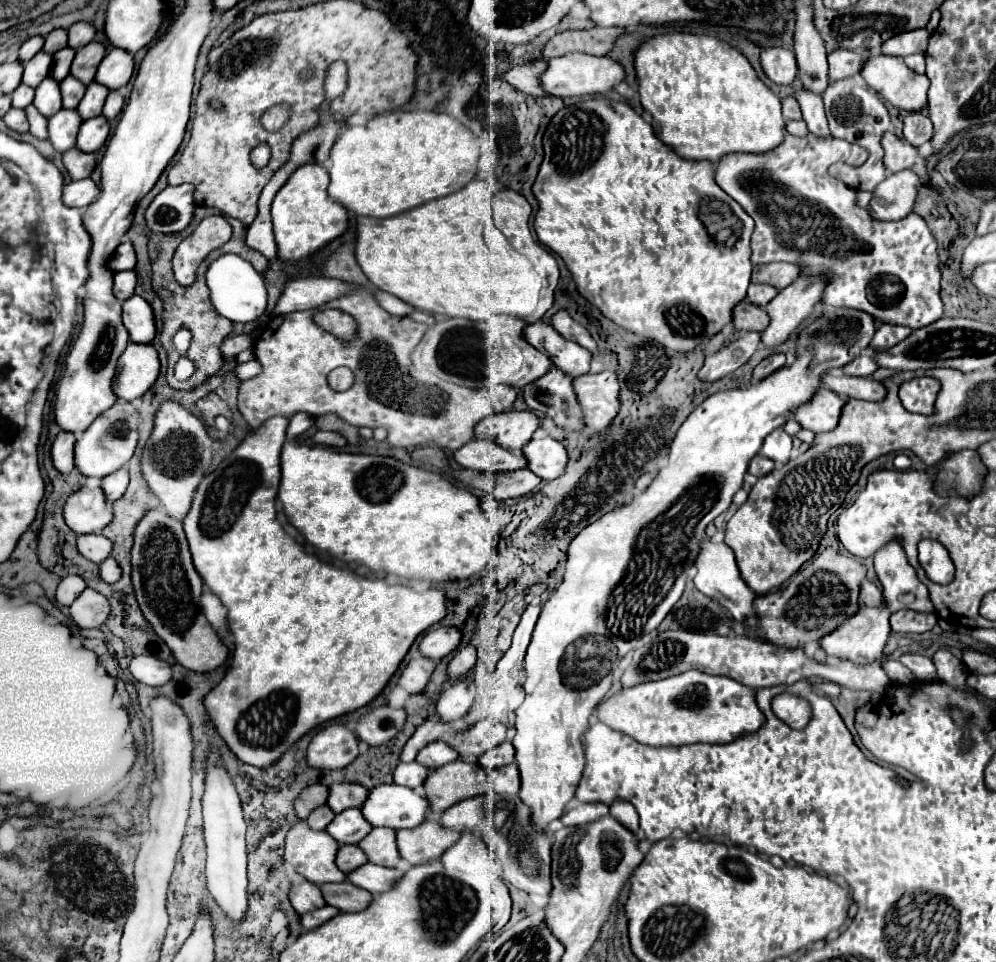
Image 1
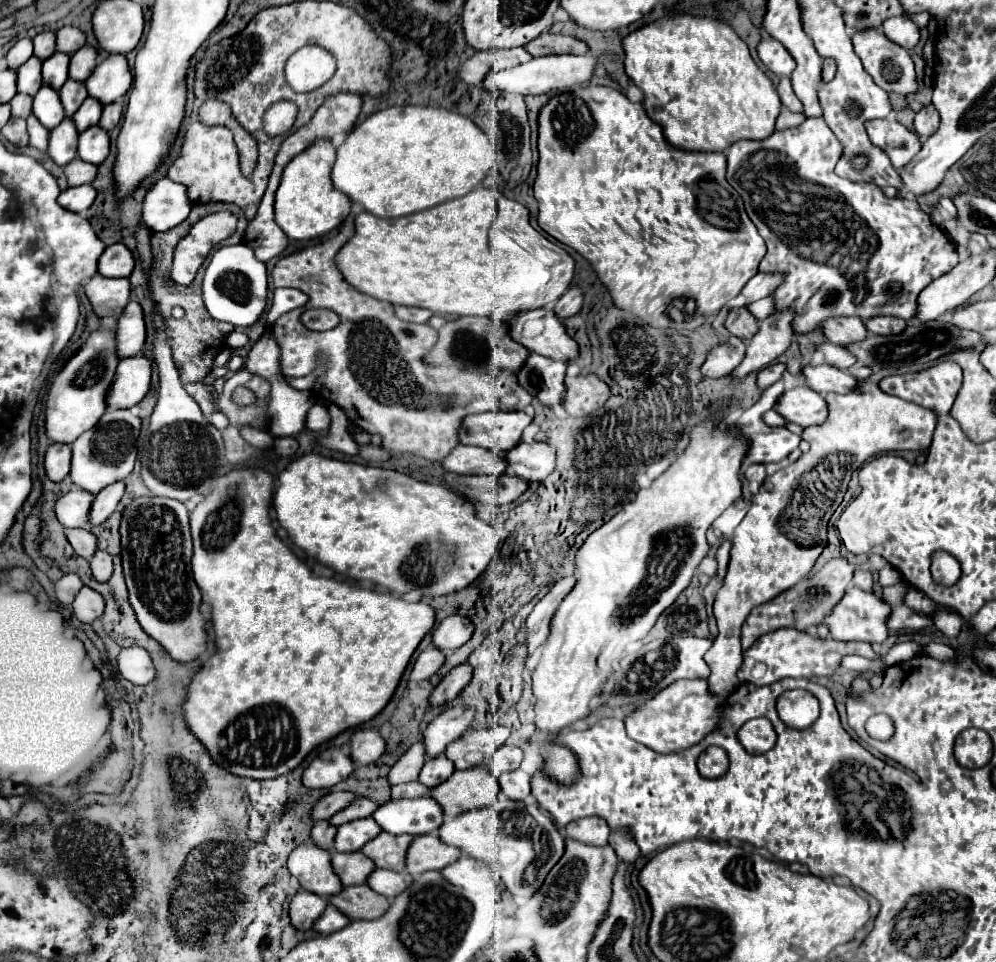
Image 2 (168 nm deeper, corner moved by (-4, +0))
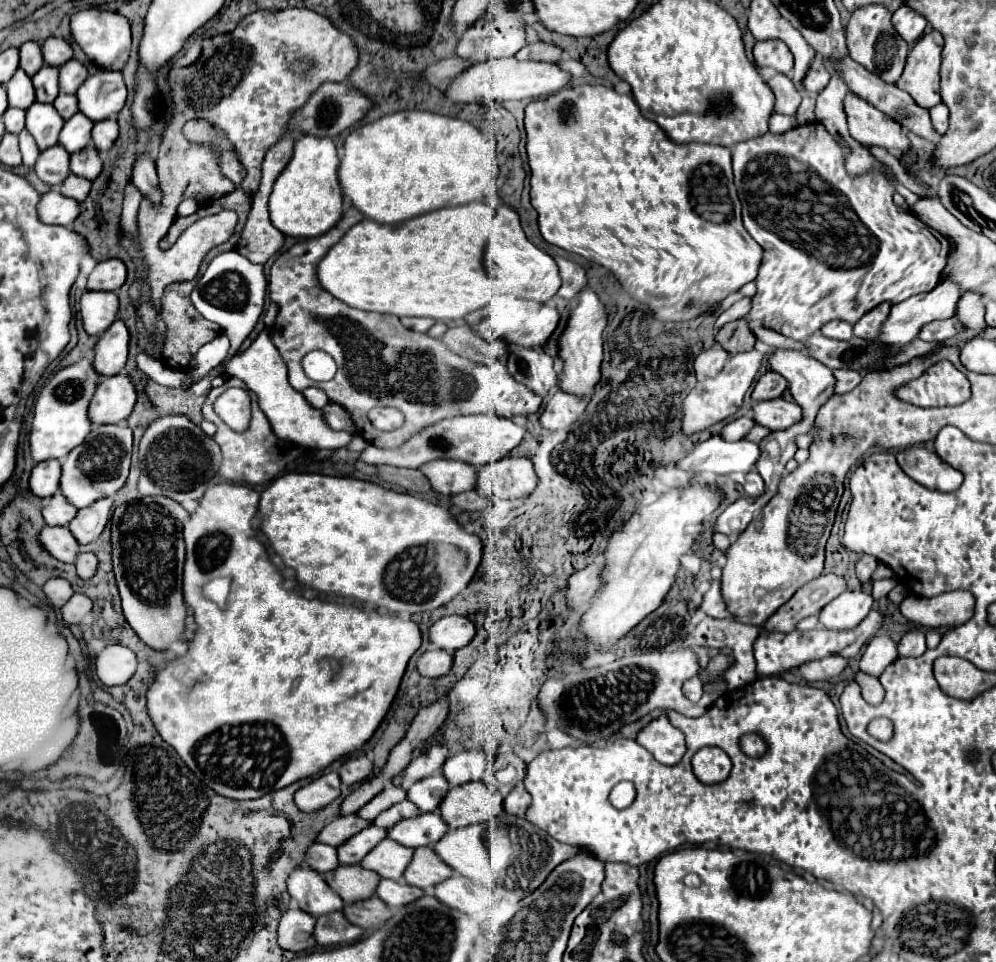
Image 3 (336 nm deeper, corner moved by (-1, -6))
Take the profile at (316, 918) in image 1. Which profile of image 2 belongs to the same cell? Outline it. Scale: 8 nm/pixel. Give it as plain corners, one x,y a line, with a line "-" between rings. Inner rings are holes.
328,904
326,910
324,910
324,914
314,922
314,930
318,934
332,934
336,930
342,930
348,924
350,924
350,918
344,916
336,906

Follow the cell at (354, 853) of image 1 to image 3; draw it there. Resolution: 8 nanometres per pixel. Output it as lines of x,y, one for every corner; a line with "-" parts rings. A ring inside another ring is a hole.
339,864
335,870
325,872
325,882
343,898
345,904
365,900
375,894
381,876
373,870
365,870
359,864

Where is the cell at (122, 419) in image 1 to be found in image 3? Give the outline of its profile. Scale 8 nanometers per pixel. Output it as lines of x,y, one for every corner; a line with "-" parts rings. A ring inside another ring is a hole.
103,424
93,426
89,436
81,446
69,452
61,460
63,476
61,476
61,490
65,498
77,508
85,508
99,498
113,496
129,476
129,460
131,460
131,442
133,434
127,424

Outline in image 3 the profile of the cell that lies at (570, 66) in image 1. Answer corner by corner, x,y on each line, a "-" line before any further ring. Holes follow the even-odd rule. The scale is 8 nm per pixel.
497,58
489,62
475,64
469,68
449,90
445,96
449,96
455,102
477,102
477,104
489,104
489,102
507,102
507,100
523,100
523,98
541,98
559,92
571,82
571,74
565,72
559,64
553,62
519,62
517,58

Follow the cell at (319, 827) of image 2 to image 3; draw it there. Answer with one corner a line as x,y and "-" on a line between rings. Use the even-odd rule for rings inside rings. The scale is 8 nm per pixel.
313,842
305,854
305,862
317,870
319,874
325,874
329,870
333,870
339,860
337,860
337,848
329,846
329,844
321,844
321,842

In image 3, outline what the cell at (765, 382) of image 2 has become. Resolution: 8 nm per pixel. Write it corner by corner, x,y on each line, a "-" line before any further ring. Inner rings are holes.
767,370
755,384
751,398
753,400
773,400
779,398
785,390
785,378
773,370

